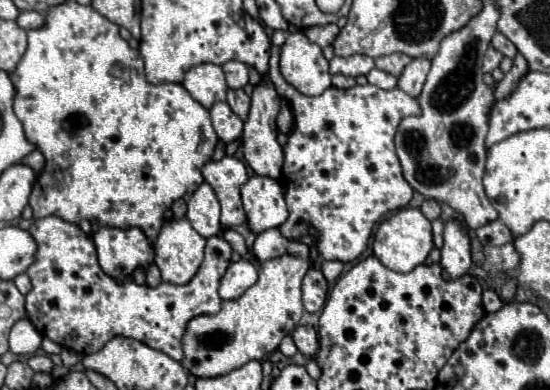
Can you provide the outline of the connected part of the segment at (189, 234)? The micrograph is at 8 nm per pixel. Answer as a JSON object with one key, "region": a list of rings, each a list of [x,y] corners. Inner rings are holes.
{"region":[[[186,218],[164,222],[154,242],[154,262],[162,272],[162,280],[188,284],[202,264],[204,246],[206,240]]]}

